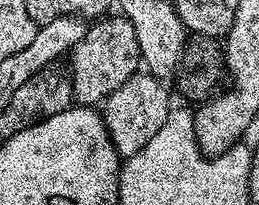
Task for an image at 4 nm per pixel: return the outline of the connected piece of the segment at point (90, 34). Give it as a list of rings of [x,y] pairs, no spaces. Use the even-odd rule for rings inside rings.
[[[102,16],[86,29],[83,40],[75,44],[71,51],[73,70],[73,97],[82,106],[96,107],[104,103],[105,97],[119,88],[127,79],[138,73],[142,65],[139,52],[139,40],[135,36],[135,28],[124,16]]]

